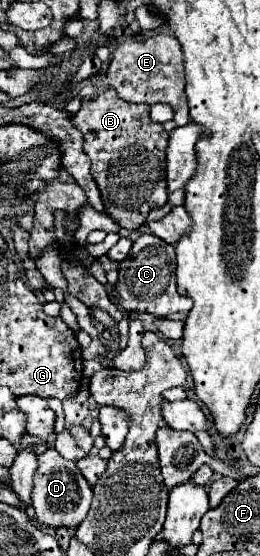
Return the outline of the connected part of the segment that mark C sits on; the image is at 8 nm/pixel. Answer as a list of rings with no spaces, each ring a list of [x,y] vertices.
[[[142,234],[138,240],[134,240],[128,256],[118,266],[118,282],[112,288],[112,296],[126,312],[150,312],[158,318],[166,318],[172,312],[188,312],[192,308],[190,298],[176,292],[174,246],[152,234]]]

